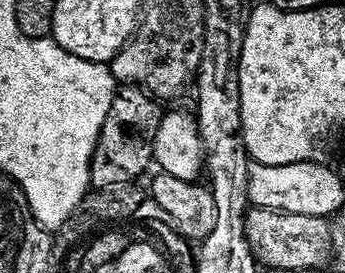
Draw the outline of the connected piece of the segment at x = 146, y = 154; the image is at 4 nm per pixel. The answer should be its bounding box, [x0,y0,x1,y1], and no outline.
[90,86,163,188]

